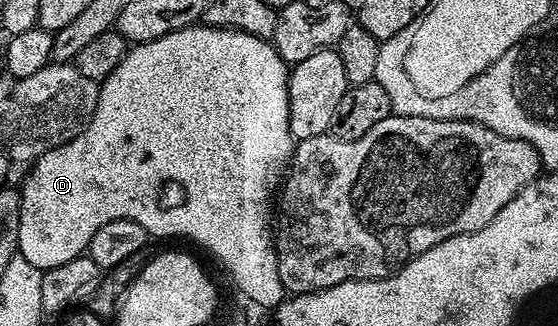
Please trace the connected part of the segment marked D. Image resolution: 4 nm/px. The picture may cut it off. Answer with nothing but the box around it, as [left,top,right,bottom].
[18,22,296,310]

